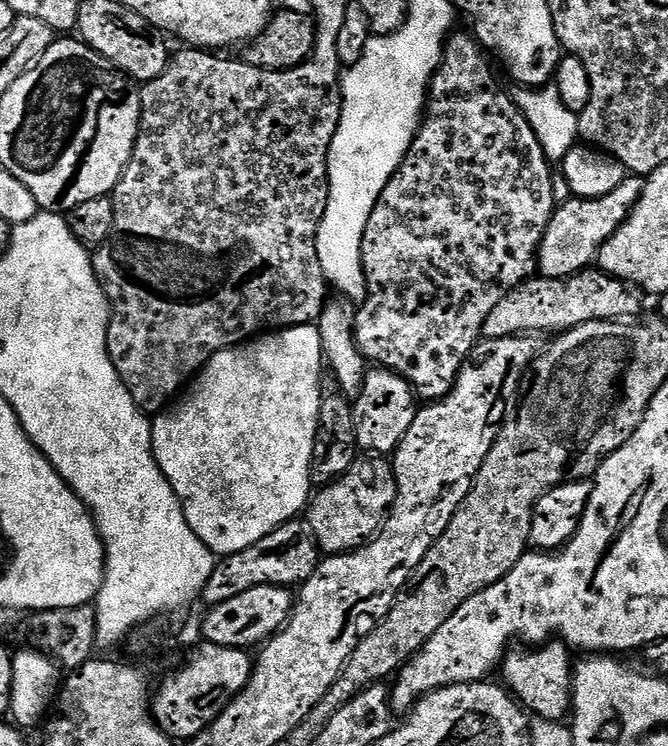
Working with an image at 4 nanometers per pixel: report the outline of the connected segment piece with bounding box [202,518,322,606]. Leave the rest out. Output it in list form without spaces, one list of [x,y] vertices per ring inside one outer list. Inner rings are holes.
[[[307,519],[287,520],[285,524],[266,534],[266,538],[254,542],[254,546],[246,546],[246,550],[238,550],[234,554],[217,559],[214,574],[210,574],[204,587],[202,600],[205,600],[205,605],[208,606],[221,604],[226,602],[226,598],[234,598],[246,590],[254,590],[254,586],[267,584],[291,589],[307,582],[310,574],[314,574],[314,570],[320,565],[321,559],[320,547],[316,545]]]

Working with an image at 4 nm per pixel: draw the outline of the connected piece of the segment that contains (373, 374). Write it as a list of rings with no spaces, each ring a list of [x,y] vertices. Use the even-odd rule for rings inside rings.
[[[372,366],[365,371],[362,390],[354,398],[354,434],[356,446],[364,454],[391,454],[406,438],[410,422],[414,422],[418,411],[418,397],[411,384],[397,372],[383,366]]]

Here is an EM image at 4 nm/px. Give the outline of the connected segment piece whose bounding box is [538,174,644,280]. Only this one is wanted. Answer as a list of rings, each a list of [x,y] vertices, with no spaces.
[[[632,174],[604,197],[569,198],[565,204],[563,201],[553,212],[540,243],[539,275],[557,280],[585,271],[591,265],[588,263],[599,257],[600,247],[626,222],[643,189],[644,180]]]

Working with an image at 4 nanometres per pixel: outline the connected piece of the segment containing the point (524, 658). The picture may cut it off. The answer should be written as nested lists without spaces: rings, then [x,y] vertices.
[[[552,640],[535,648],[516,647],[509,649],[502,661],[500,672],[504,674],[507,682],[505,682],[505,685],[539,719],[556,723],[563,721],[571,713],[572,704],[574,668],[572,661],[570,662],[570,655],[572,654],[568,646],[563,641]]]

